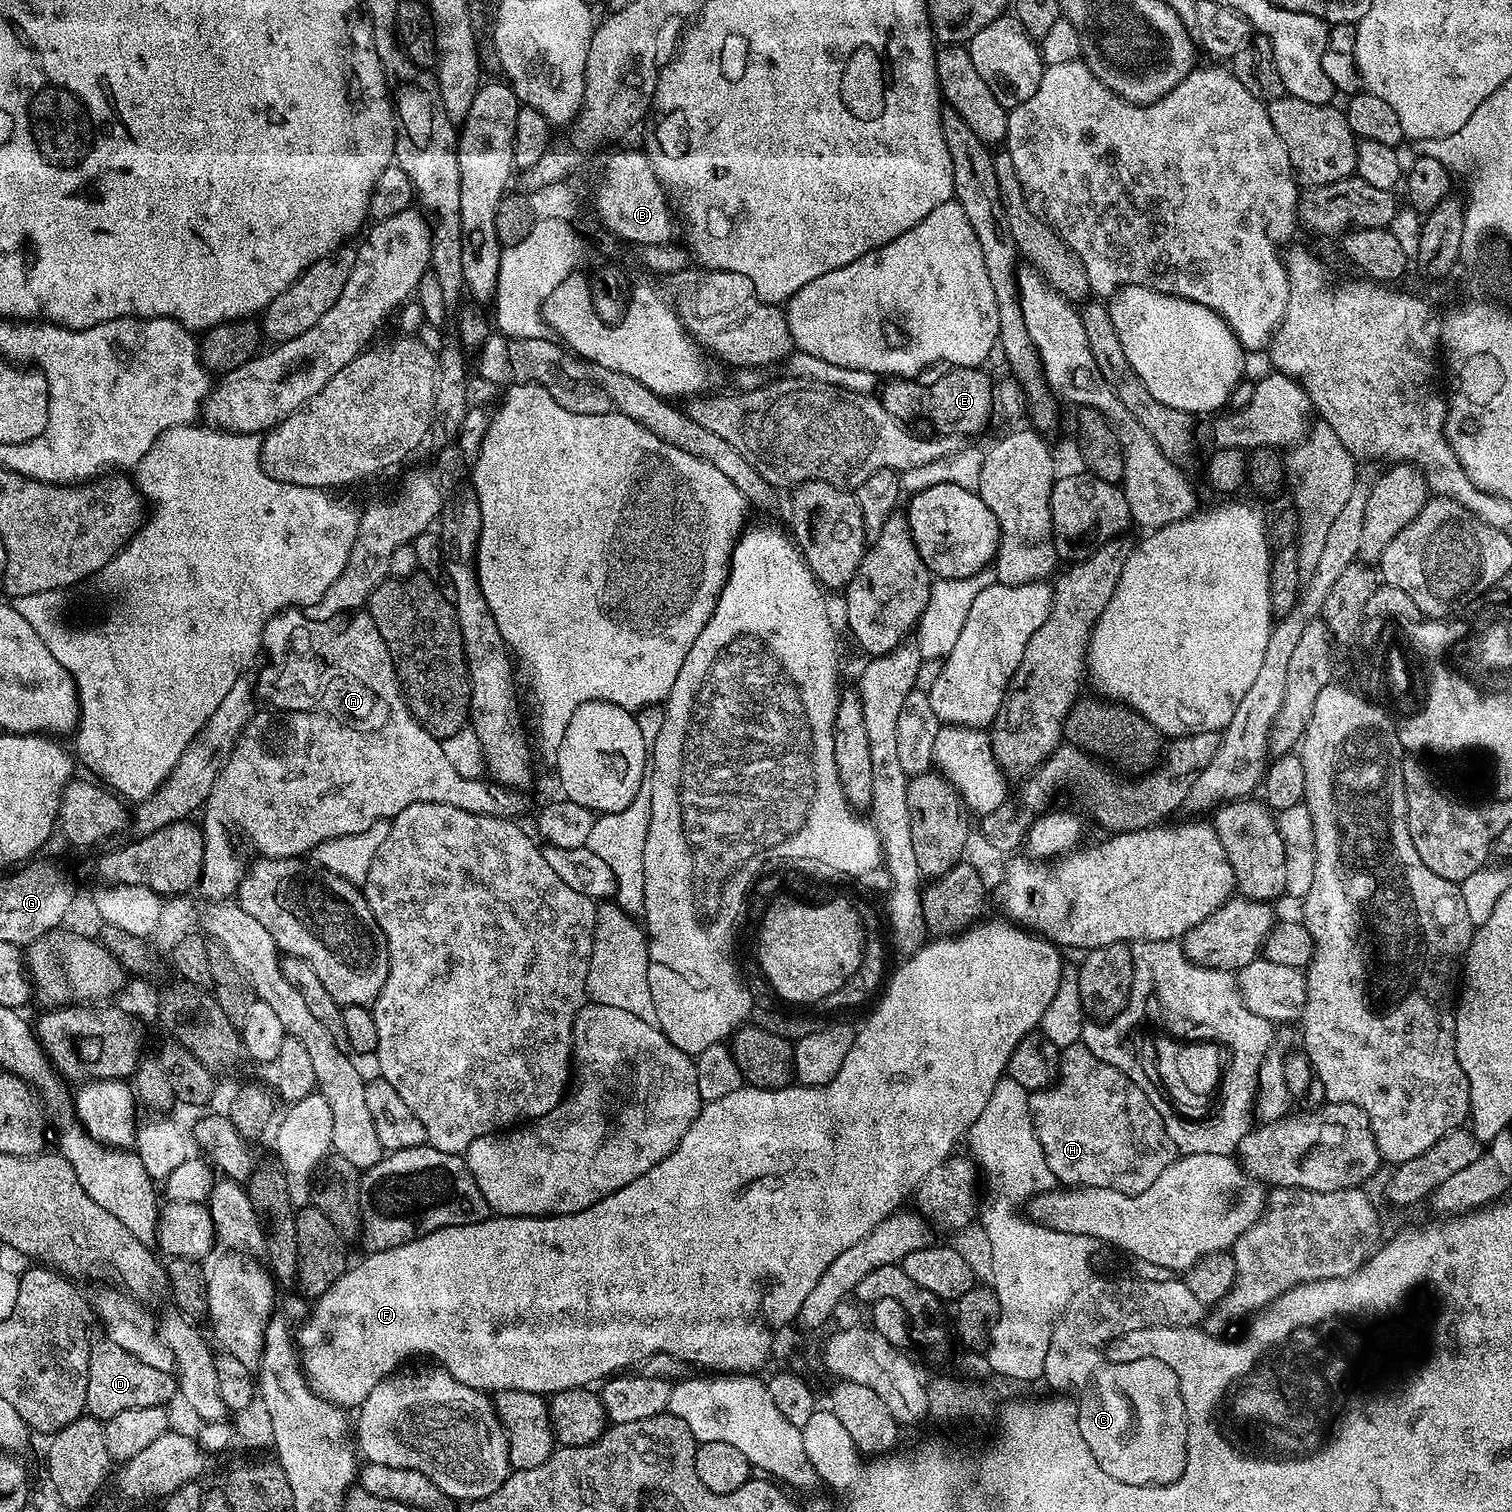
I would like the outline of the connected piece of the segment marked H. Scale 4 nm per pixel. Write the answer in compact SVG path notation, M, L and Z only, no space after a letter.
M1079 1042L1071 1044L1070 1047L1061 1051L1060 1071L1055 1081L1046 1088L1033 1091L1031 1095L1029 1095L1028 1105L1032 1110L1032 1121L1034 1122L1036 1137L1042 1146L1042 1150L1046 1154L1048 1169L1054 1173L1057 1181L1059 1181L1061 1185L1074 1188L1105 1188L1106 1190L1118 1190L1127 1196L1137 1196L1146 1190L1150 1190L1150 1186L1154 1186L1154 1182L1158 1182L1158 1178L1162 1178L1164 1171L1178 1158L1174 1142L1170 1138L1170 1134L1166 1134L1166 1130L1164 1129L1164 1120L1158 1114L1158 1110L1155 1106L1150 1102L1148 1095L1146 1095L1131 1078L1126 1074L1122 1074L1120 1068L1110 1066L1104 1062L1102 1058L1096 1058L1087 1046Z

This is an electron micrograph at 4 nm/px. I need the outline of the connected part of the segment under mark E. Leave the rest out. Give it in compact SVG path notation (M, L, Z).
M949 367L945 376L933 382L932 388L915 388L915 383L904 378L892 378L879 393L878 399L890 415L901 422L908 422L911 416L921 412L934 427L937 433L963 438L980 432L994 416L994 380L984 373L983 367L954 368Z

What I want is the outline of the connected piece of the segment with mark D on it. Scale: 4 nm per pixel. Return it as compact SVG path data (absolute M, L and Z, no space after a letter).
M97 1335L90 1346L88 1359L88 1385L86 1386L87 1415L107 1422L114 1414L122 1414L122 1410L134 1410L146 1406L164 1406L171 1396L178 1392L178 1381L172 1372L154 1370L154 1366L146 1366L146 1362L138 1362L134 1354L126 1354L122 1346L110 1342L106 1335Z

